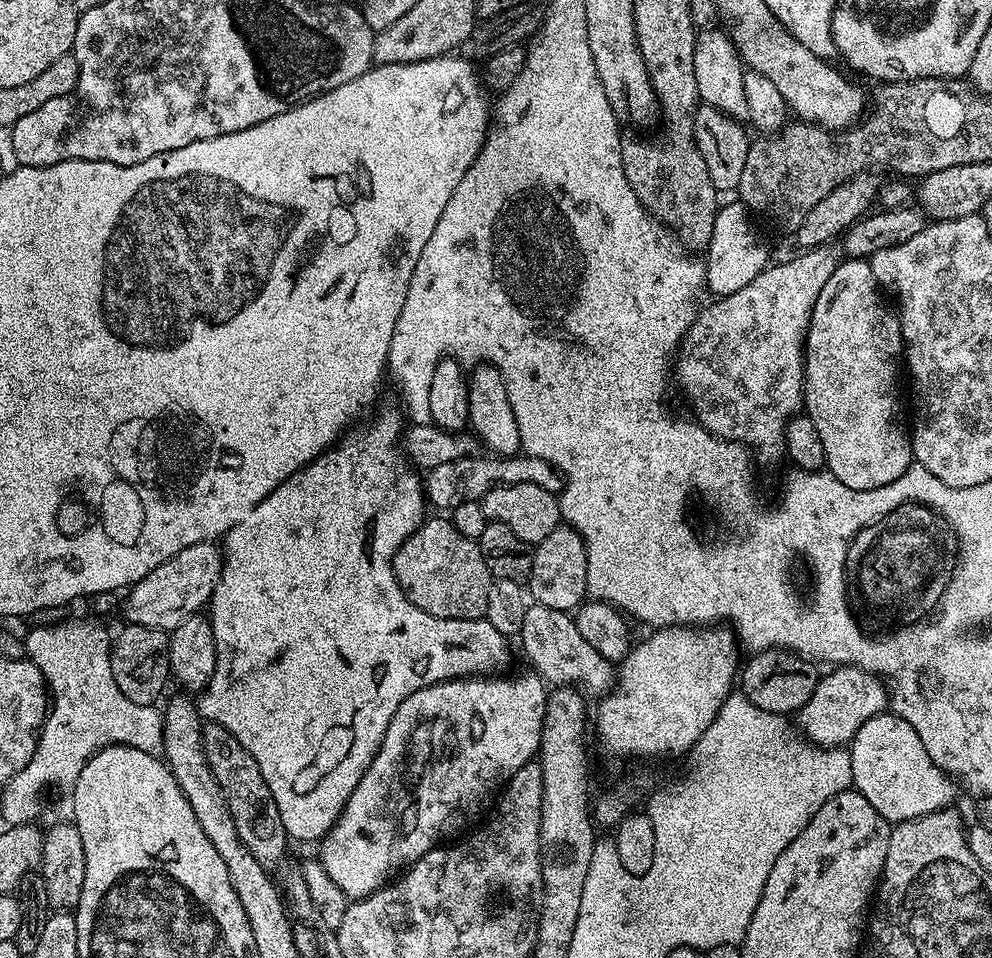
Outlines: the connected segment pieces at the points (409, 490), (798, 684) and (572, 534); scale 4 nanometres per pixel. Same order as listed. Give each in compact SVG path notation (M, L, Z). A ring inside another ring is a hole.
M375 413L376 421L365 428L356 426L347 434L339 437L336 443L316 456L304 468L299 468L286 482L282 482L270 494L266 494L242 518L242 522L231 525L224 536L222 555L224 565L220 571L218 586L214 586L214 594L210 601L210 619L216 643L216 665L210 682L198 696L198 707L205 721L221 724L250 750L254 762L258 762L258 770L262 770L262 778L266 778L266 786L270 786L270 794L274 802L278 802L278 814L282 818L282 826L289 837L296 840L313 840L319 842L331 830L334 822L342 814L350 794L354 794L354 786L362 782L362 774L370 766L380 749L382 738L390 726L390 718L418 690L426 686L441 684L447 680L463 680L481 674L500 674L508 664L509 637L498 634L488 620L465 620L449 622L426 614L426 610L418 610L410 598L401 590L394 574L394 554L418 530L418 526L426 519L426 493L422 487L422 476L410 463L402 451L401 413Z
M765 648L749 657L748 665L746 660L739 673L738 688L747 700L758 706L758 710L796 714L810 702L810 694L814 694L818 679L817 665L813 661L789 652L787 648Z
M561 526L553 530L542 543L535 545L533 569L526 579L526 588L535 603L571 613L580 607L588 596L586 578L586 546L576 529Z

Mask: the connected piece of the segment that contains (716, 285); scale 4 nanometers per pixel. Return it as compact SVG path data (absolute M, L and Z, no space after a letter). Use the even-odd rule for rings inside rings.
M733 202L719 209L714 222L714 234L710 245L712 257L706 260L706 288L713 297L738 294L742 286L750 286L758 274L769 267L768 248L752 225L753 213L745 204Z

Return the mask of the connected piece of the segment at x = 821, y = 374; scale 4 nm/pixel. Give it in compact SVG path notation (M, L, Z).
M848 258L836 265L834 274L822 286L822 294L814 302L812 317L808 323L808 333L804 339L804 406L803 411L814 422L814 430L818 430L818 438L822 438L822 450L827 471L831 472L842 486L850 486L850 490L874 490L894 482L894 478L902 478L902 474L914 463L912 441L906 431L906 424L900 421L900 408L896 405L896 360L901 359L904 339L900 329L900 317L884 305L885 297L878 287L871 263L864 258Z

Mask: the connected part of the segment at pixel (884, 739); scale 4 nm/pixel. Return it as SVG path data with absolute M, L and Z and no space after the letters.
M881 714L870 718L870 722L862 722L862 730L858 730L858 734L852 739L850 751L852 754L852 782L855 791L860 792L862 798L866 798L866 802L870 802L870 806L874 806L874 810L878 810L878 814L882 814L884 820L889 822L912 820L915 816L925 816L936 812L939 808L947 808L953 803L952 799L956 796L956 786L958 787L957 781L931 761L930 754L926 754L926 746L922 746L922 738L918 738L917 730L914 730L914 726L910 726L910 722L906 722L901 716Z

